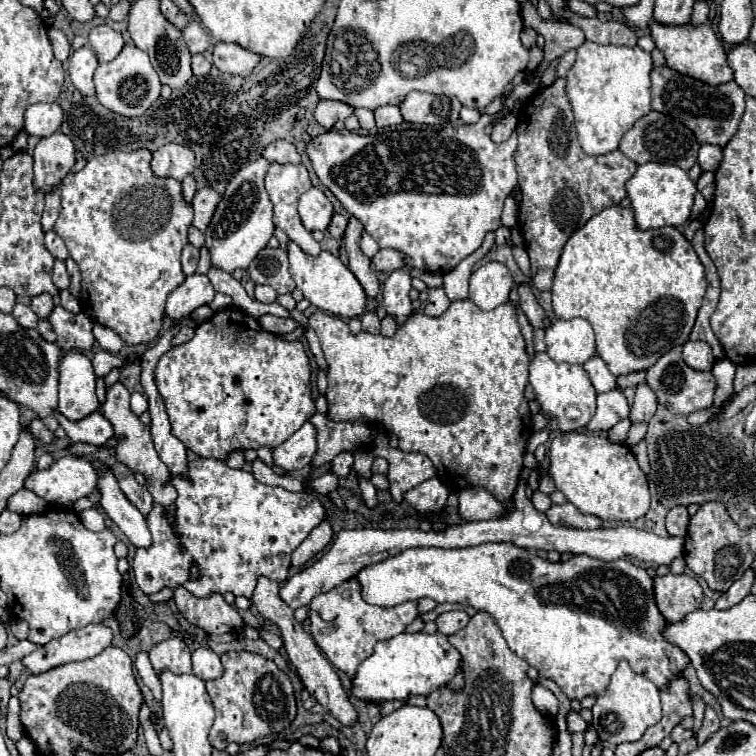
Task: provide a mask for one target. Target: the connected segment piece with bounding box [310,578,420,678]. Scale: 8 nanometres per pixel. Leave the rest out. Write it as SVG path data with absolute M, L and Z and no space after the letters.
M350 578L340 586L332 588L326 594L318 594L310 602L310 632L326 658L350 678L356 674L356 668L366 660L378 640L394 638L404 632L404 628L418 616L418 602L404 602L392 608L366 604L360 596L360 584Z

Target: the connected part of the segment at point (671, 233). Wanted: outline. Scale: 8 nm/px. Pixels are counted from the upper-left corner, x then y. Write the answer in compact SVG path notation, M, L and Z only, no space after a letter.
M610 206L592 216L568 238L554 274L552 310L560 320L576 316L588 320L596 332L598 356L608 364L612 374L620 376L648 370L670 348L684 344L694 326L704 294L704 266L690 242L676 228L664 226L656 230L640 230L630 208Z

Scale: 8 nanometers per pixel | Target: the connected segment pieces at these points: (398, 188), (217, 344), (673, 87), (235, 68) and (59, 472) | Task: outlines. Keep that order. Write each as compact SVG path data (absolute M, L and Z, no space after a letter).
M482 120L442 130L384 130L374 136L360 136L354 132L340 134L338 130L330 130L306 144L306 154L312 160L318 180L364 224L364 230L380 244L380 248L394 248L408 256L406 266L394 270L382 286L382 306L396 318L398 326L402 326L412 314L408 296L410 268L444 274L476 252L484 242L486 232L500 226L504 200L518 182L514 166L516 144L516 132L506 142L494 144L484 132Z
M228 306L226 310L218 310L216 314L212 314L212 318L208 318L206 322L198 324L196 326L196 332L194 332L194 338L190 342L184 342L180 346L174 346L170 348L160 360L158 360L158 366L154 370L154 382L158 386L158 392L164 400L164 406L166 406L166 412L168 412L168 418L170 418L170 424L172 424L172 434L188 448L192 450L194 454L202 456L202 458L216 458L216 460L226 460L230 452L234 450L258 450L262 446L268 446L268 448L274 448L274 446L280 446L282 442L286 442L286 438L290 438L304 422L308 422L314 414L316 414L316 406L314 406L314 400L312 400L312 386L310 386L310 376L312 376L312 368L310 368L310 360L308 360L308 354L306 354L306 348L300 340L294 340L294 342L288 342L284 340L280 334L274 334L274 332L268 332L268 330L262 330L258 320L250 314L246 314L242 308L236 308L236 306Z
M652 78L652 108L686 122L700 144L726 146L726 142L730 142L744 114L744 98L744 92L734 80L720 86L708 86L694 78Z
M216 42L214 52L212 52L212 62L218 70L228 72L228 74L238 74L246 76L252 72L252 68L258 64L260 56L244 50L238 44L226 44L226 42Z
M64 456L58 458L46 470L34 470L28 474L24 488L46 500L48 504L62 506L72 504L82 496L96 490L98 472L88 458Z

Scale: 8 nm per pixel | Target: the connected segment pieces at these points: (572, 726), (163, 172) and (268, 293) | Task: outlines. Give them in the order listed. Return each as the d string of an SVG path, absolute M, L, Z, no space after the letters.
M570 710L570 714L566 716L566 724L568 724L568 730L574 734L574 732L584 732L586 730L586 722L582 720L582 716L574 710Z
M166 144L152 154L150 166L158 178L184 180L194 170L194 152L180 144Z
M256 286L256 300L262 304L276 302L276 290L270 286Z

